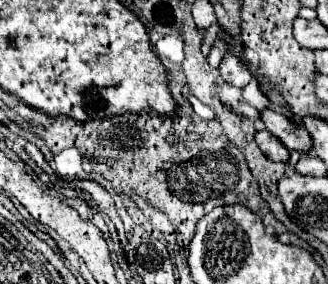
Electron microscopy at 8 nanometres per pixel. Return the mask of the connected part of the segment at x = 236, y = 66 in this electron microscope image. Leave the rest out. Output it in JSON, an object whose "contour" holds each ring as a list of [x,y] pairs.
{"contour":[[[228,54],[228,56],[222,58],[222,62],[220,62],[220,76],[228,84],[238,86],[238,88],[244,88],[252,80],[252,74],[248,72],[248,66],[242,62],[242,58],[238,58],[234,54]]]}

